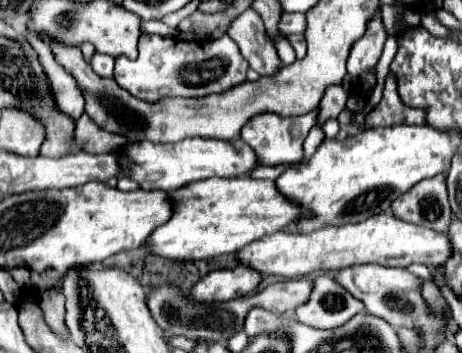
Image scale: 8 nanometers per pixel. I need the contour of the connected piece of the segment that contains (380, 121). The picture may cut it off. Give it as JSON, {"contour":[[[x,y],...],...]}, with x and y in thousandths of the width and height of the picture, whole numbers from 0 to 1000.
{"contour":[[[838,215],[829,278],[816,295],[812,312],[803,312],[790,334],[794,357],[855,357],[855,351],[920,351],[916,312],[898,312],[885,300],[872,300],[864,289],[864,272],[855,266],[855,232],[846,232],[846,215]]]}

